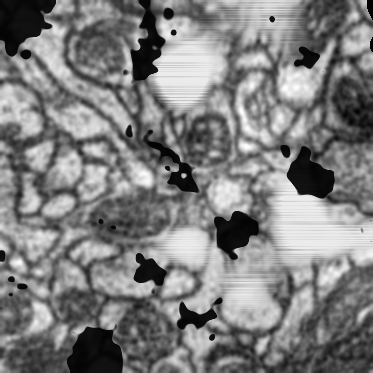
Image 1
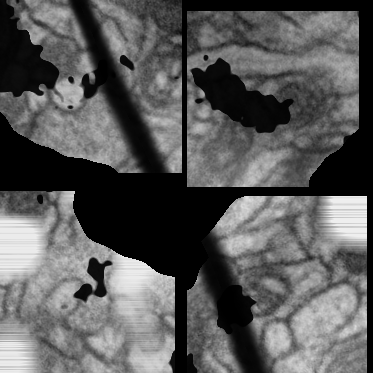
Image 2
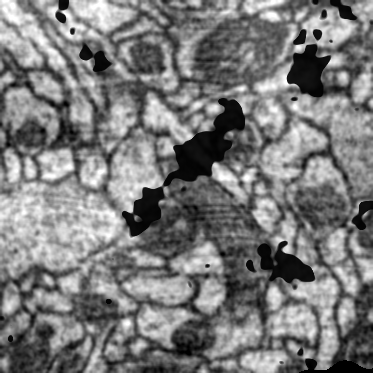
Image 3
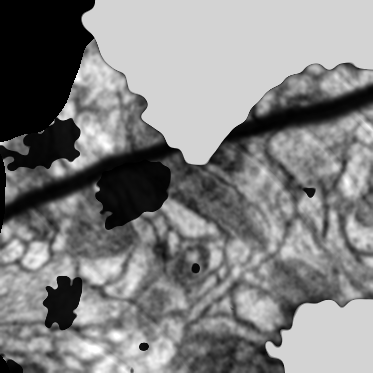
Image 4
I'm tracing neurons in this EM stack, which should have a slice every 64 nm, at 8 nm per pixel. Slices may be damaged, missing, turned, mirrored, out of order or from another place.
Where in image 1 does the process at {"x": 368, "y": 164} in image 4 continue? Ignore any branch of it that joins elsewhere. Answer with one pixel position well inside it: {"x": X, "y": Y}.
{"x": 38, "y": 157}

